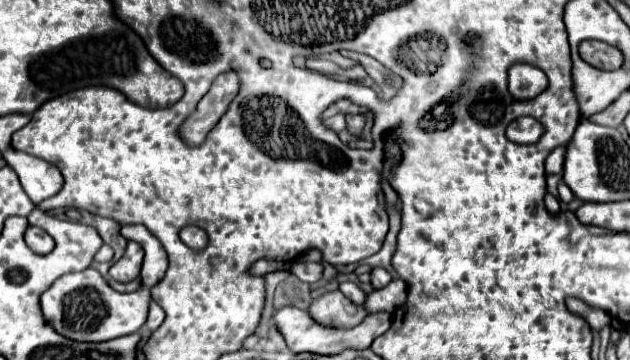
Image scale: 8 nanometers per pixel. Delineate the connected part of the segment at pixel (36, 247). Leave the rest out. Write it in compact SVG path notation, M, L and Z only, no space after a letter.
M35 225L27 227L27 231L25 231L25 243L35 253L49 253L55 247L51 235L47 235L43 229L39 229Z

